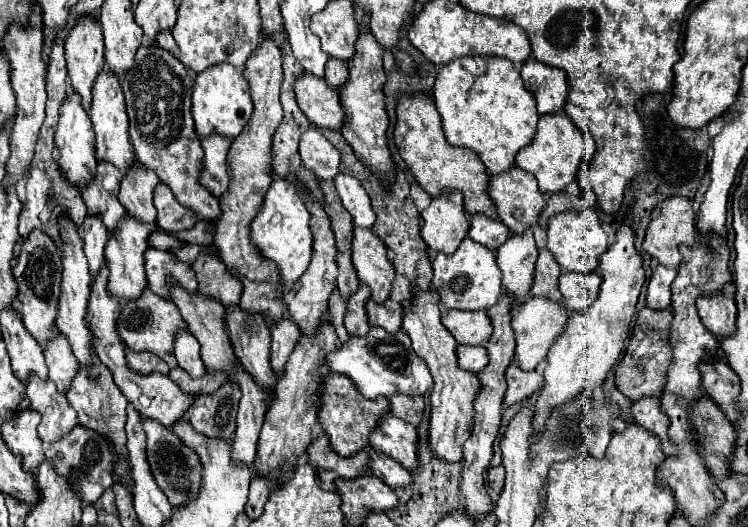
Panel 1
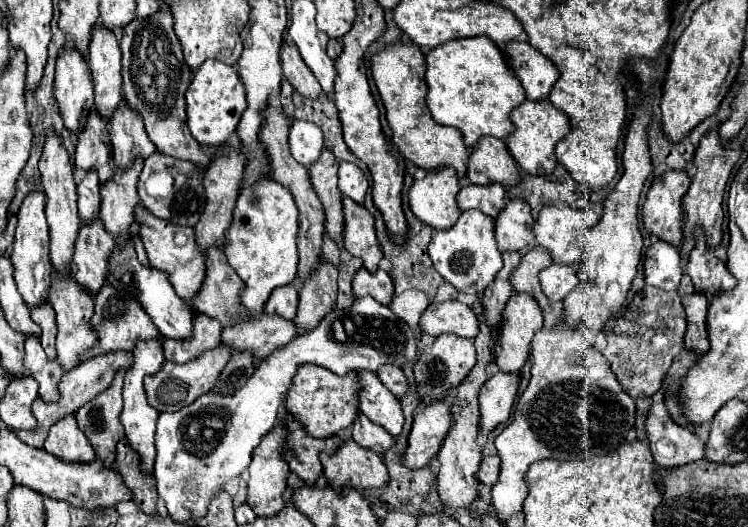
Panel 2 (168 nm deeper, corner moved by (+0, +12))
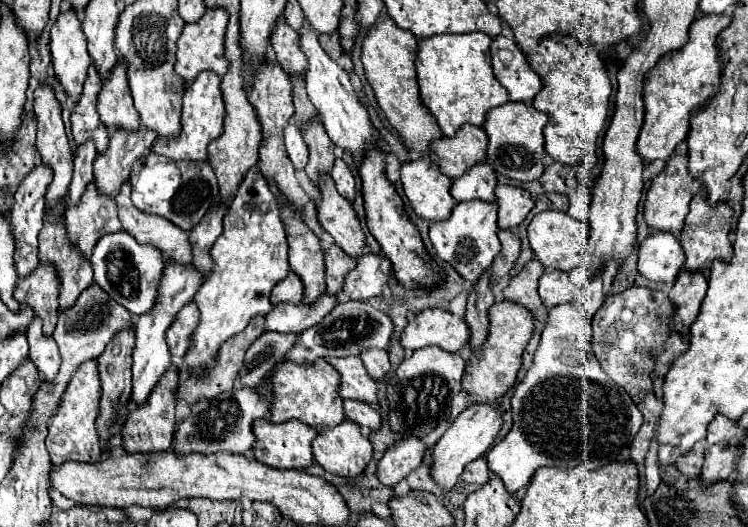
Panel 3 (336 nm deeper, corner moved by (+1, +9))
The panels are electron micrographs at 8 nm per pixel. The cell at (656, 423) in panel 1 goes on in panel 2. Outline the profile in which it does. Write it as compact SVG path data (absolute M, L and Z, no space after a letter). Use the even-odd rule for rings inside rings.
M663 400L653 402L647 416L647 438L653 458L663 468L697 462L705 456L705 442L671 420Z

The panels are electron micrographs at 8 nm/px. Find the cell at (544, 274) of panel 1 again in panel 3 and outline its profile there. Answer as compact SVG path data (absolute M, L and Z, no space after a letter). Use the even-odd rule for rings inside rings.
M538 259L528 261L522 271L518 275L514 275L508 283L508 287L504 289L504 297L508 301L520 303L522 307L526 307L540 323L546 321L546 307L540 303L540 295L538 295L538 277L544 273L544 267Z

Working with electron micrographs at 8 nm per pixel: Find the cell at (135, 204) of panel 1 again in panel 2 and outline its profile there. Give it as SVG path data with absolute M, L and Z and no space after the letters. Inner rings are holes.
M121 102L121 108L117 108L113 120L109 120L109 138L113 160L121 168L127 168L139 156L147 158L155 152L153 142L145 136L141 116L137 116L125 102Z

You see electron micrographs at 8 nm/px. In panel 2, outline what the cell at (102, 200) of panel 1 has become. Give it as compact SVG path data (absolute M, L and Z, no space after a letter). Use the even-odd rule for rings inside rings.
M89 112L85 128L81 130L81 136L77 136L75 166L83 170L97 168L101 182L109 180L115 172L115 164L111 160L109 130L105 120L101 120L97 112Z

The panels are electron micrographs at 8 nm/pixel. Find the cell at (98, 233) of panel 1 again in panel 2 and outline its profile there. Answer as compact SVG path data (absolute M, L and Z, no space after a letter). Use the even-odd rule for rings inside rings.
M89 170L83 180L77 186L77 206L79 206L79 216L85 222L91 222L99 216L99 206L101 206L101 196L99 196L99 178L97 172Z

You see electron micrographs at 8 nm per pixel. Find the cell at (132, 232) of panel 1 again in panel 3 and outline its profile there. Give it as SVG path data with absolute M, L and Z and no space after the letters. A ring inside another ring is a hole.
M140 127L136 135L124 135L124 131L114 131L110 137L108 151L96 157L94 179L102 195L116 197L120 187L130 179L130 169L136 159L150 153L156 137L152 131Z

